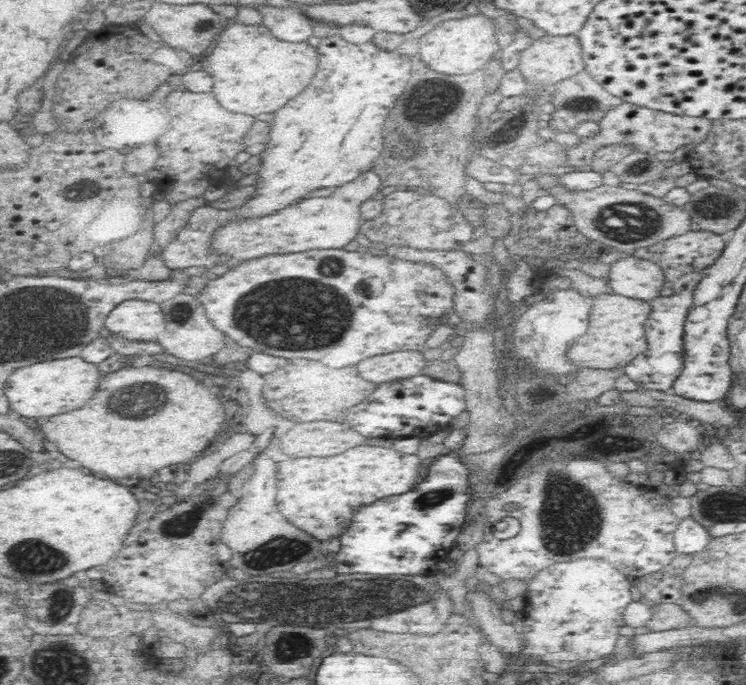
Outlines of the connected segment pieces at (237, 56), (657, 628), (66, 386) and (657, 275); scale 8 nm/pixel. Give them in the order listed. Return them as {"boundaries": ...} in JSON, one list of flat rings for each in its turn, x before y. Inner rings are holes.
{"boundaries":[[[258,28,258,36,250,44,226,44,222,31,222,36,218,36,218,44,214,44,214,50,206,56,200,70,212,76,214,86,210,92,223,108,229,112,256,116,276,112,282,108,282,104,302,92,302,88,306,88,314,76,316,66,318,54,314,46,306,42,282,42,276,40,270,30]],[[664,603,652,606,650,610,653,615,645,624,645,630,647,632,662,632,689,627,693,622,692,617,678,604,680,603]],[[72,357,68,360,40,362,12,372,6,383,5,394,8,396,10,408,20,416,26,418,56,416,62,412,82,408,98,388,98,382,100,382,100,365,88,364,82,357]],[[626,258,611,265,608,286,622,296,650,302,667,285,663,271,651,261]]]}

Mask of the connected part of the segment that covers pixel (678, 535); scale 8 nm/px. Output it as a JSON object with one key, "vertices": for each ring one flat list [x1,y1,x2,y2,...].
{"vertices":[[691,515,681,520,673,532,676,550,686,552,686,554,694,554,694,552,704,550,711,537,708,529,703,524,698,524]]}

